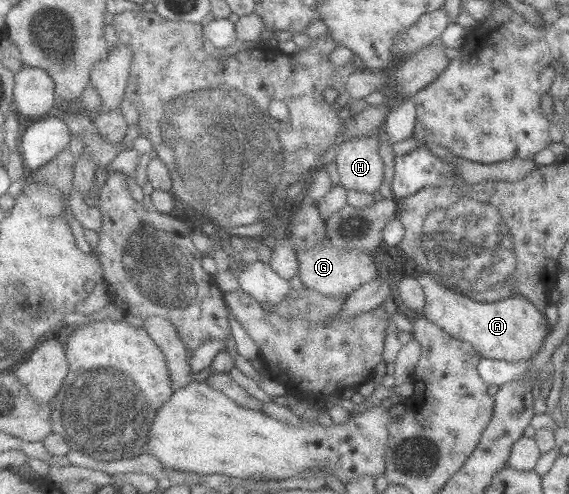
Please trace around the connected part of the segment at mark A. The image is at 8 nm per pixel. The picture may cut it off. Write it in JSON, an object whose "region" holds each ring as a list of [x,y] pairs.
{"region":[[[424,273],[417,278],[426,293],[427,305],[421,314],[436,322],[449,335],[474,345],[482,357],[512,362],[535,359],[552,329],[545,314],[519,293],[503,301],[477,301],[468,294],[457,293],[449,286],[441,285],[429,274]]]}

